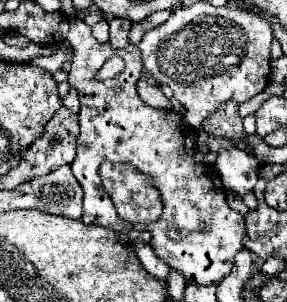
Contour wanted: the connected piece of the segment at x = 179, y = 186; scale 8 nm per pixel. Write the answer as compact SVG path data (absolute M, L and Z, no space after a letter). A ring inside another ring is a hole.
M71 18L71 28L67 32L67 42L73 46L75 50L75 58L71 62L71 72L69 72L69 84L71 88L75 88L79 92L79 102L81 102L81 110L79 110L79 140L77 140L77 156L71 164L73 176L79 180L81 188L83 188L83 216L81 220L85 224L99 224L103 228L109 228L113 232L125 232L131 230L129 224L125 224L123 220L119 220L111 198L107 192L103 192L103 184L99 180L99 166L109 160L109 162L131 162L137 166L137 170L151 174L155 178L157 188L163 194L163 202L165 202L165 210L163 216L155 222L145 226L147 232L151 232L151 248L157 254L157 258L161 258L165 264L169 264L171 268L175 268L179 274L183 274L183 278L187 282L205 286L205 284L219 284L219 280L223 280L223 276L227 276L227 272L231 272L231 268L235 266L235 254L241 250L247 250L243 240L247 236L247 226L245 226L245 218L235 212L233 208L229 208L227 204L227 194L223 188L223 182L219 180L219 174L207 166L207 164L199 164L195 162L195 138L197 138L197 130L191 128L187 124L187 120L173 112L173 110L155 110L151 106L147 106L137 90L135 84L141 76L141 52L139 48L135 48L133 44L127 44L121 50L111 48L109 42L97 42L91 34L91 28L79 20L79 18ZM111 56L121 56L125 60L125 70L115 76L113 80L95 80L97 70L105 64L107 58Z

